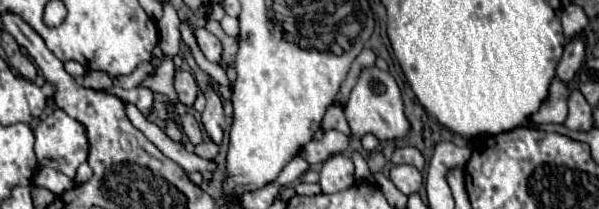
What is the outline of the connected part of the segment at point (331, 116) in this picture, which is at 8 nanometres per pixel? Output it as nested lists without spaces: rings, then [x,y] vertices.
[[[332,105],[328,107],[326,115],[324,115],[324,121],[322,121],[322,129],[324,131],[330,131],[330,129],[336,129],[344,135],[350,135],[350,127],[344,119],[344,113],[342,113],[342,107],[340,105]]]

